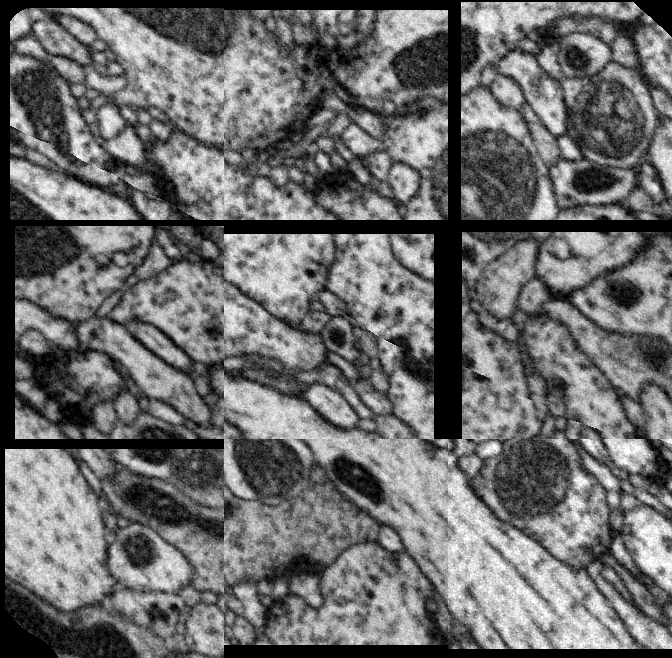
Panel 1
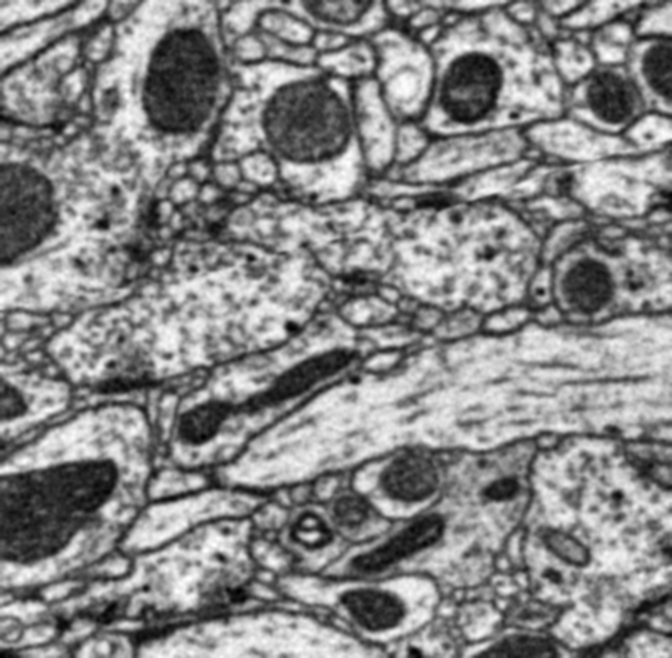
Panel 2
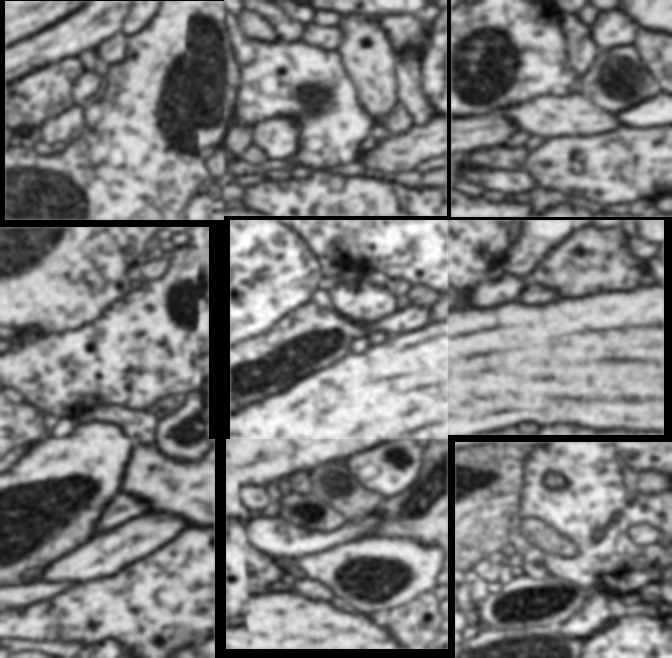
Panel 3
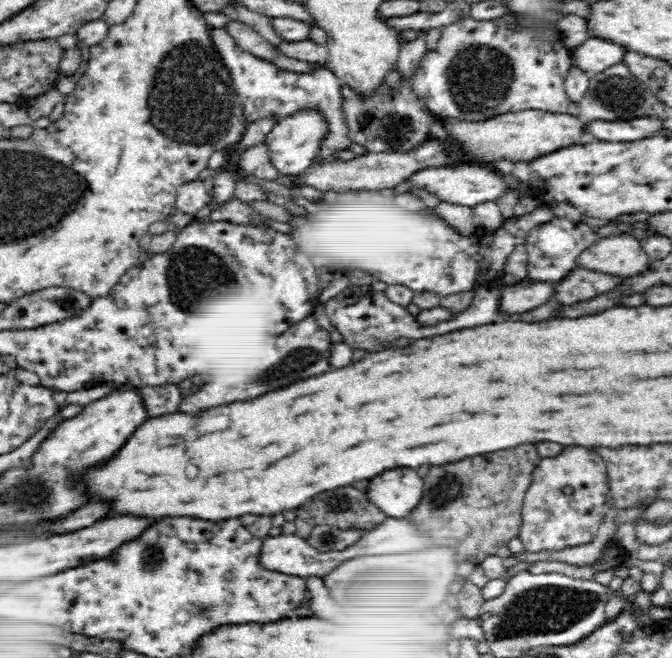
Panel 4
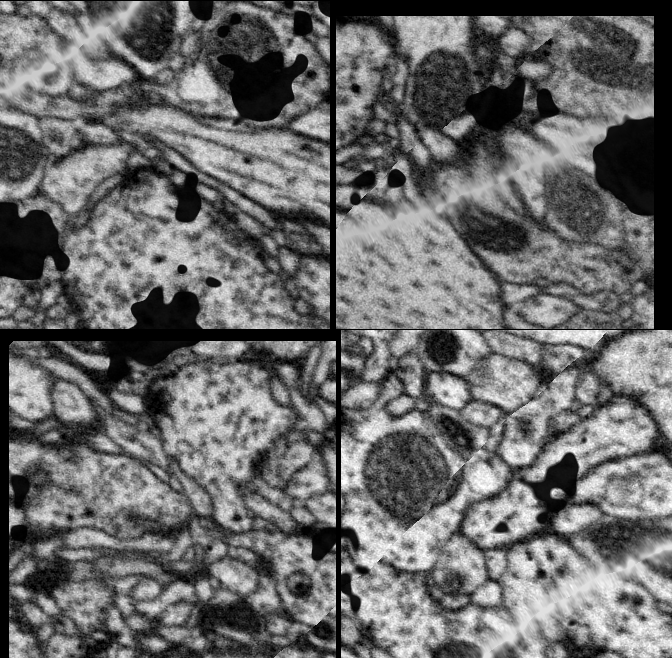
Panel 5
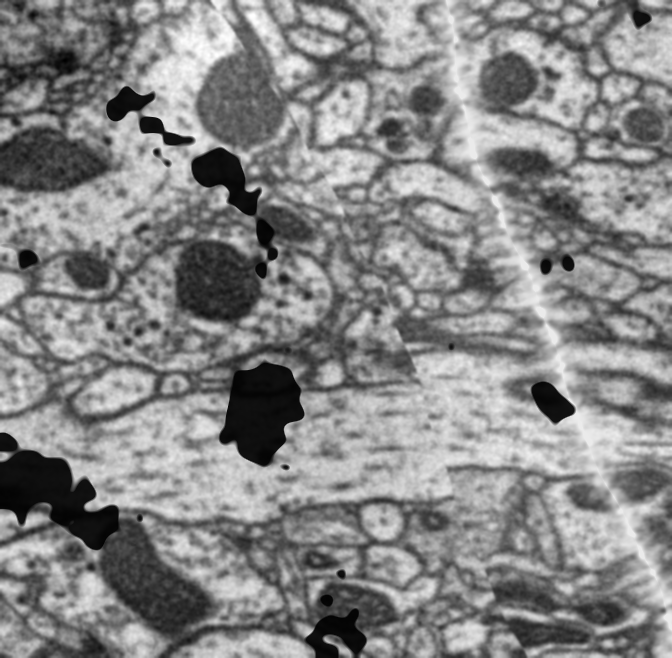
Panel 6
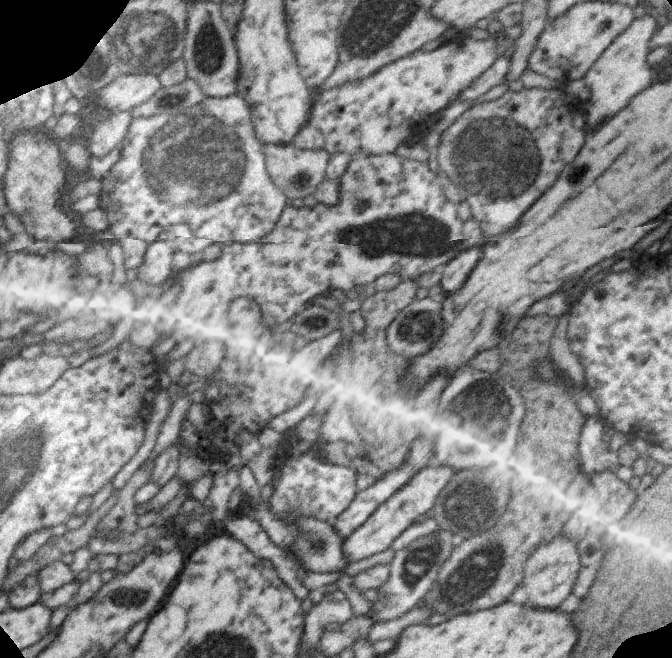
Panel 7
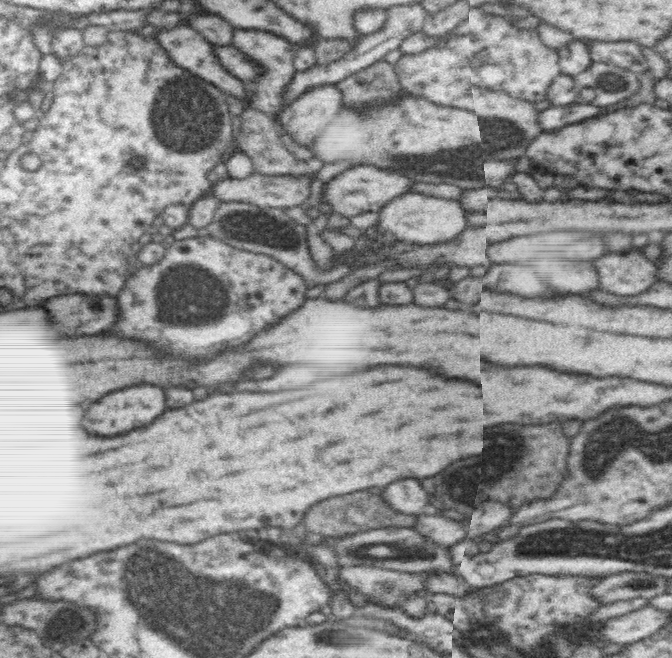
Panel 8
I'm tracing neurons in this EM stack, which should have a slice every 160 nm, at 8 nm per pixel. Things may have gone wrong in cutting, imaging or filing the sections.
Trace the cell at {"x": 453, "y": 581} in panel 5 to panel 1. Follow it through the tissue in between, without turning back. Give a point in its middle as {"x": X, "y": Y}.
{"x": 498, "y": 288}

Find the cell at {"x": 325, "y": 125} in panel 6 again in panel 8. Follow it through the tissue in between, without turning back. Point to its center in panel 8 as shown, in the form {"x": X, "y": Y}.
{"x": 306, "y": 119}

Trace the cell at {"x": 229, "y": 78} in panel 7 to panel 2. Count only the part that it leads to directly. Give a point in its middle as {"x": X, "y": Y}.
{"x": 358, "y": 61}

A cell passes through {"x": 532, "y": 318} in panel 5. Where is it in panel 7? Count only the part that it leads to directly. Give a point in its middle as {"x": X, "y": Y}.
{"x": 551, "y": 572}

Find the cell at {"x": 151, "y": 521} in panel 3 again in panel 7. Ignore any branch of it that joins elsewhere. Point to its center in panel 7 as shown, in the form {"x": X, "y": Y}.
{"x": 389, "y": 521}

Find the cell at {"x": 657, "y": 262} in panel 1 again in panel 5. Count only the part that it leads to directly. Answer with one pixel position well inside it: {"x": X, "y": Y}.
{"x": 571, "y": 519}

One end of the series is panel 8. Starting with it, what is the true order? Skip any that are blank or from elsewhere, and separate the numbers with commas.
8, 6, 4, 3, 2, 1, 7, 5

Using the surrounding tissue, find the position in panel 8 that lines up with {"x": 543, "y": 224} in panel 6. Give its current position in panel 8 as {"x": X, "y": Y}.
{"x": 536, "y": 197}

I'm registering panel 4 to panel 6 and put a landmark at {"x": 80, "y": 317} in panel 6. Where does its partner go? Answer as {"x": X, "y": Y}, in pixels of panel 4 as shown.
{"x": 69, "y": 341}

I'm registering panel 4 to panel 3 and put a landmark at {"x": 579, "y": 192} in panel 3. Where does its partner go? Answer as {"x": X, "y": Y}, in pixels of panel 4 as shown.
{"x": 578, "y": 209}

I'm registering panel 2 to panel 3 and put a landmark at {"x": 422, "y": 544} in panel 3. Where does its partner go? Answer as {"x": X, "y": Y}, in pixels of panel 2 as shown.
{"x": 438, "y": 564}

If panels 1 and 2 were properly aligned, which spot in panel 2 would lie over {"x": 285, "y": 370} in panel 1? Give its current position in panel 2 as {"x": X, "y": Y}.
{"x": 337, "y": 374}

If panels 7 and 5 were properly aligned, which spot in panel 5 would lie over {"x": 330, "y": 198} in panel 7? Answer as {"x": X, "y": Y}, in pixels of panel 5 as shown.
{"x": 458, "y": 597}

